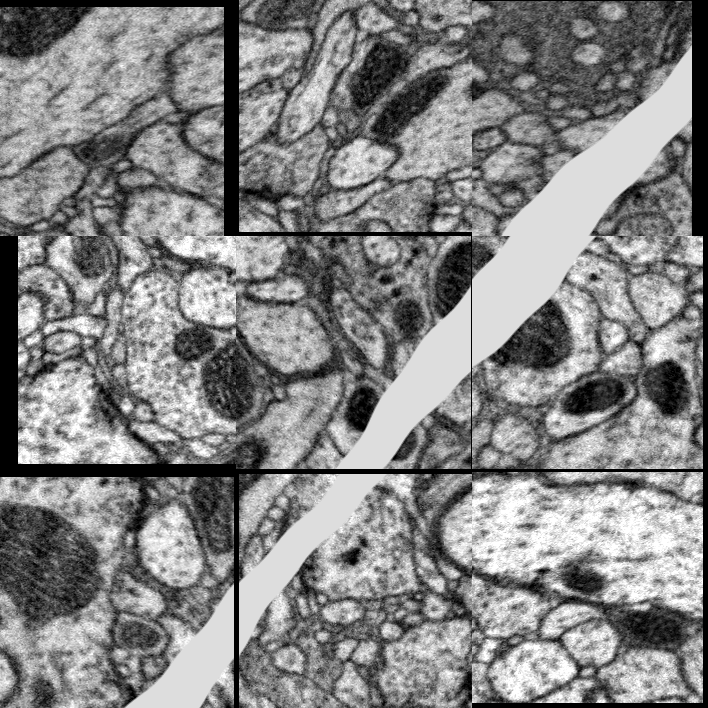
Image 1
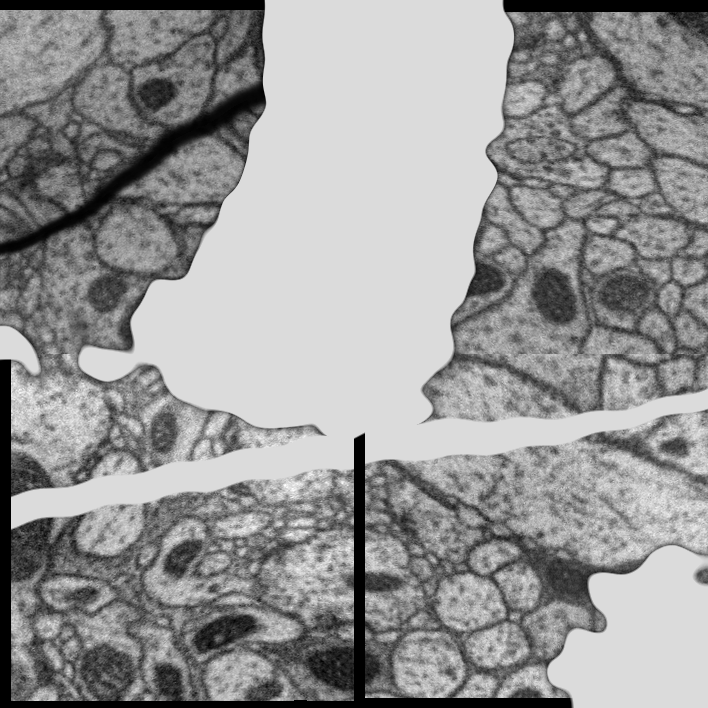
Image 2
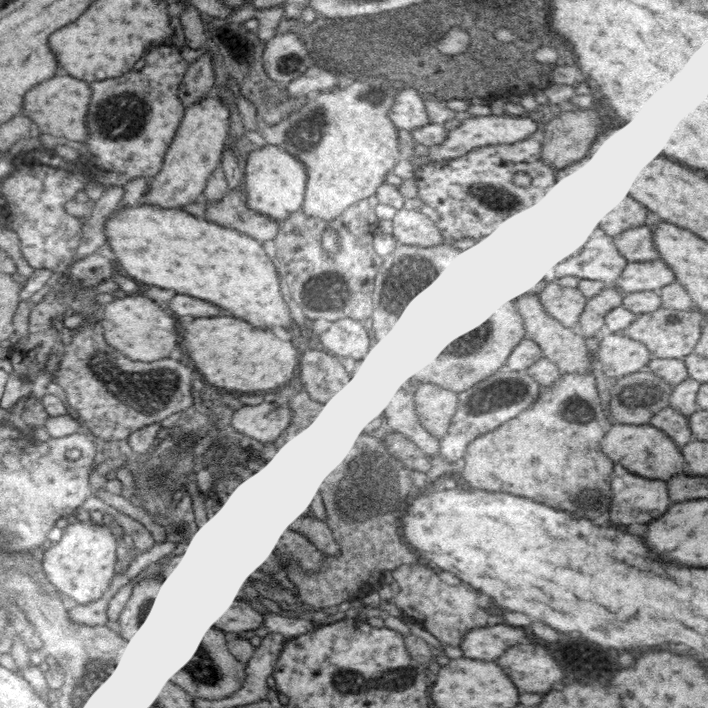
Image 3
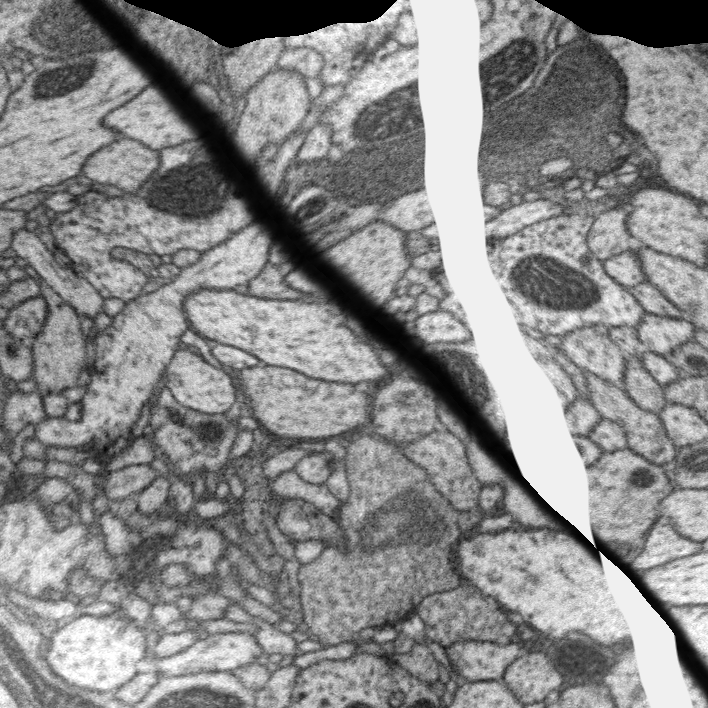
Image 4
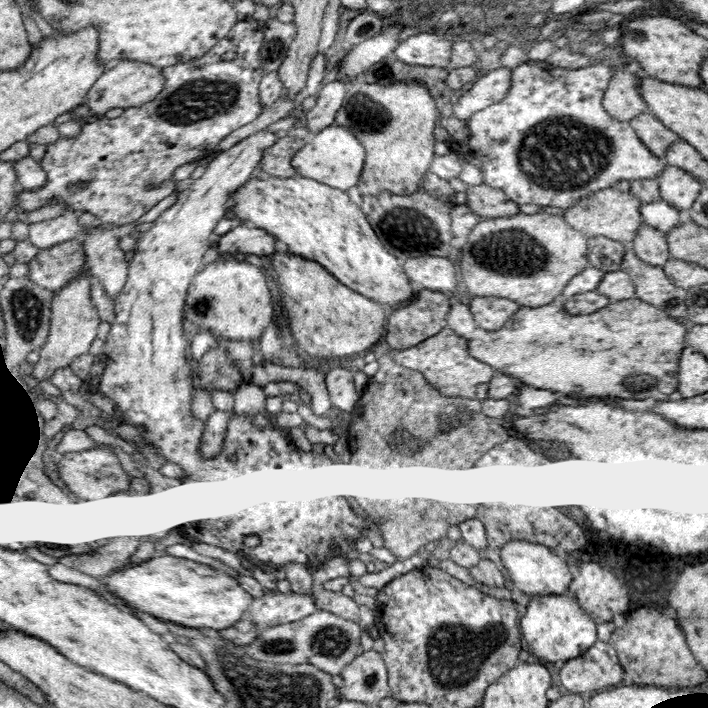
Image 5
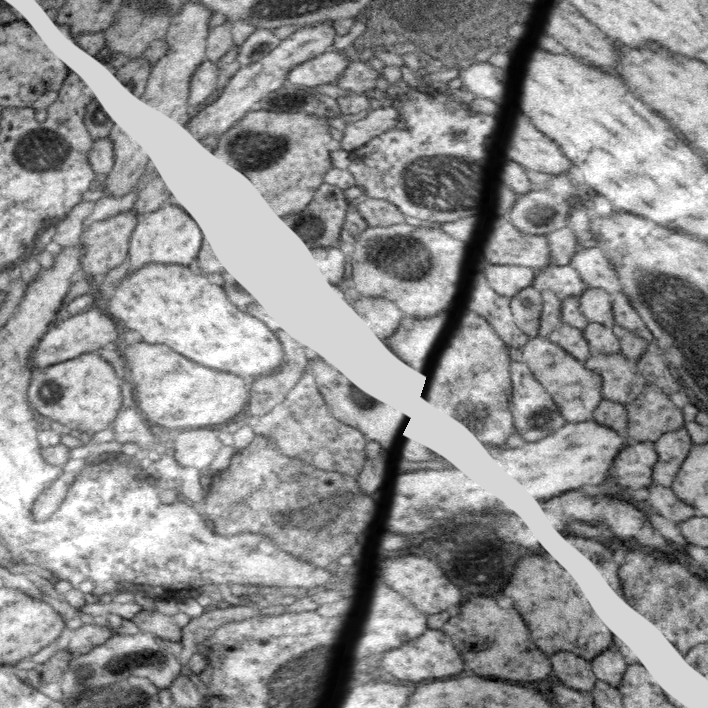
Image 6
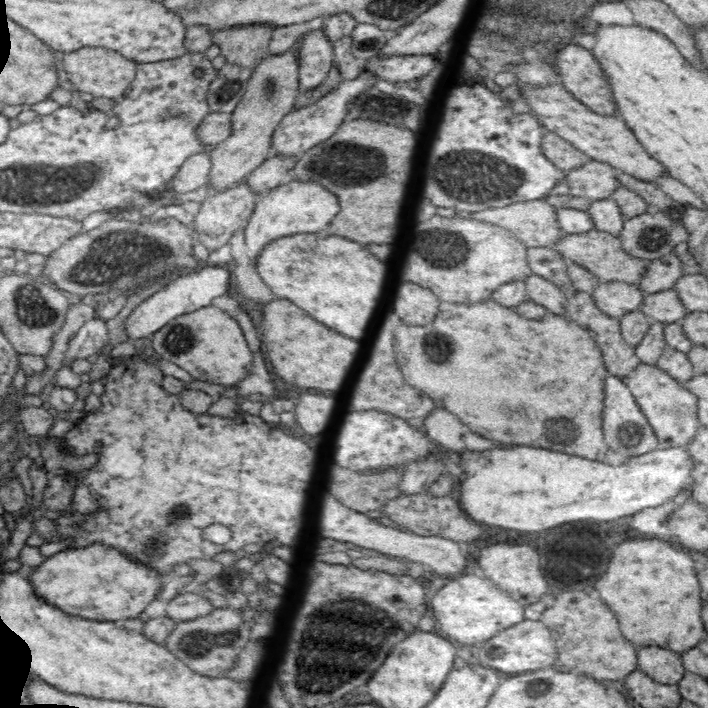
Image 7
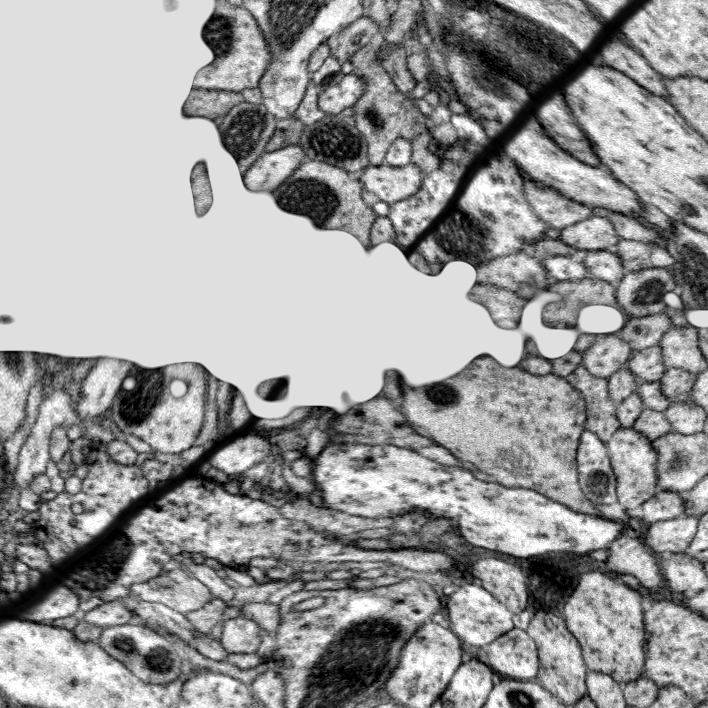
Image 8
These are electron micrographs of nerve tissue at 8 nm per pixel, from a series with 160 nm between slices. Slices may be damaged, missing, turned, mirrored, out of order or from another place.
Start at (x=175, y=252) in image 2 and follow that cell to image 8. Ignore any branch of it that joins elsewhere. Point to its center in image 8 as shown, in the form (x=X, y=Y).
(x=167, y=400)

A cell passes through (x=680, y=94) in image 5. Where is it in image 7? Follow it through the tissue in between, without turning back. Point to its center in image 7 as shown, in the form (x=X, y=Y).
(x=604, y=139)

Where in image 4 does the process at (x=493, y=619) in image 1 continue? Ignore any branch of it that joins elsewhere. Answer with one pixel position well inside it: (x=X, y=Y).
(x=452, y=617)

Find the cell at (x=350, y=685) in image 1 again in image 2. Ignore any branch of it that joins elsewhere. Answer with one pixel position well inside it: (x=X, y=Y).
(x=169, y=575)

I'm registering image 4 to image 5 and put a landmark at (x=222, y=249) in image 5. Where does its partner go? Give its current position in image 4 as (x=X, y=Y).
(x=195, y=360)

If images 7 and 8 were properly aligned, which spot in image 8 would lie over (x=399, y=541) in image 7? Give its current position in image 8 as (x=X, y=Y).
(x=416, y=556)

